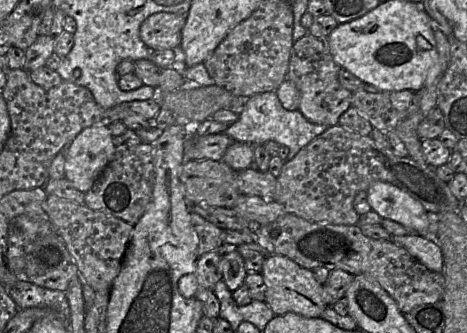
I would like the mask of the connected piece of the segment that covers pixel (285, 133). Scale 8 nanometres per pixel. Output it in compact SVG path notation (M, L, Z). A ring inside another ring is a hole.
M271 91L255 94L244 100L239 119L229 124L224 133L234 142L245 142L253 146L263 145L268 141L287 146L289 152L286 161L288 161L327 128L326 125L310 122L299 110L286 110L280 103L277 94Z

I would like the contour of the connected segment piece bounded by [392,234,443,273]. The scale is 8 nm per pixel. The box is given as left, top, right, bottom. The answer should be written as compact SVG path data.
M419 234L393 236L392 241L429 270L442 273L443 254L437 242Z

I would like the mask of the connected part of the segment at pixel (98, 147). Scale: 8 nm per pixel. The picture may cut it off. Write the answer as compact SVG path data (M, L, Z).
M106 125L83 129L69 145L65 157L65 178L81 192L87 192L115 151L113 135Z

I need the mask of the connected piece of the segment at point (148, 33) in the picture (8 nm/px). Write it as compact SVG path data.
M170 12L154 13L146 18L139 30L141 40L154 50L179 47L186 15Z

